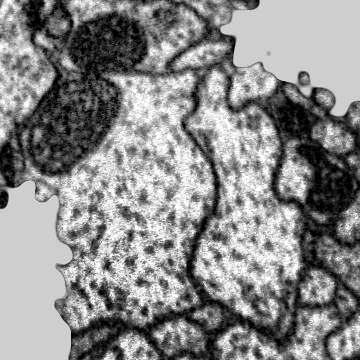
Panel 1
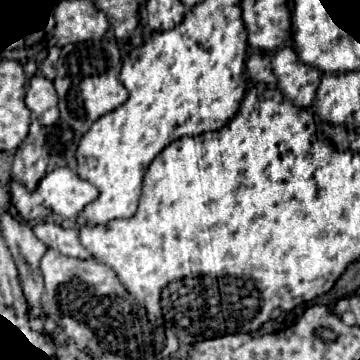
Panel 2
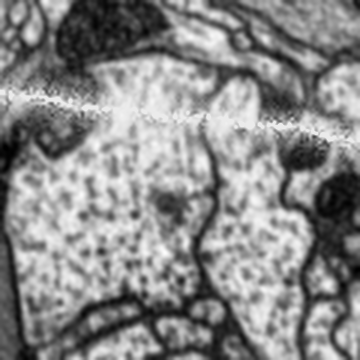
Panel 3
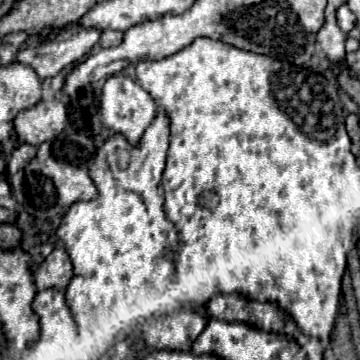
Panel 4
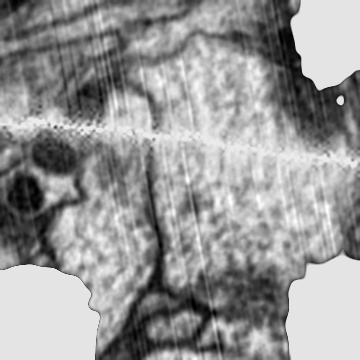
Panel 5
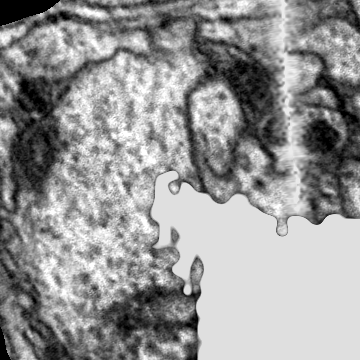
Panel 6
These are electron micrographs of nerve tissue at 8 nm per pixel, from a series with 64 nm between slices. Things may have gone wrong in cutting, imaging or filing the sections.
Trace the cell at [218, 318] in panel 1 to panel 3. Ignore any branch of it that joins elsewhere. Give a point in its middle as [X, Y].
[206, 309]

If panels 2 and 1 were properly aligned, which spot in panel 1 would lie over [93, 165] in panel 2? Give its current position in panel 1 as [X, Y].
[250, 126]

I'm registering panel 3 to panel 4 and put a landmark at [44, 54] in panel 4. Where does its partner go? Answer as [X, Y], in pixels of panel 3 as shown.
[316, 55]

